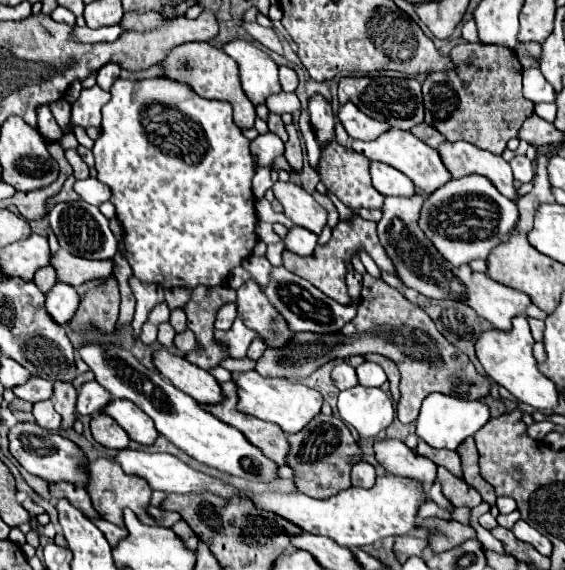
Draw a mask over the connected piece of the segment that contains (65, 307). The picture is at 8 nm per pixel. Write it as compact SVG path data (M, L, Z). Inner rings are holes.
M56 282L46 294L46 310L60 326L66 326L66 322L78 310L78 304L80 304L80 294L76 292L74 286L66 282Z

